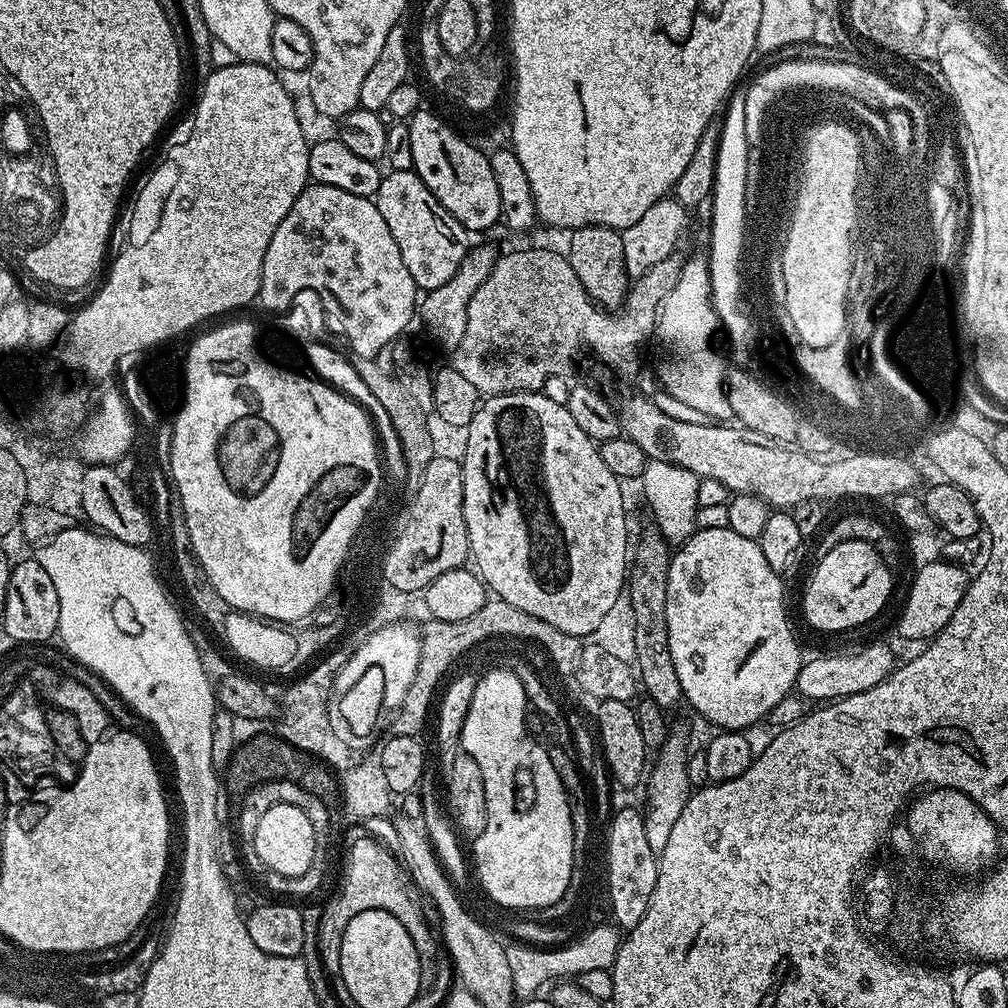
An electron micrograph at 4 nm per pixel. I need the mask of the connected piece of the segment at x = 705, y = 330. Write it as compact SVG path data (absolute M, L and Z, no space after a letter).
M688 256L682 266L682 274L674 290L660 307L658 341L664 347L665 360L660 364L660 380L673 401L684 402L687 406L707 409L715 400L723 401L726 396L722 385L726 380L726 367L718 349L712 345L716 328L721 321L716 315L712 302L711 274L708 269L709 257Z

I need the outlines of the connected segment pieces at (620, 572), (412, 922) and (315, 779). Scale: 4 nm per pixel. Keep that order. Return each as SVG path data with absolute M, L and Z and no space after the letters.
M540 390L502 392L487 397L467 426L469 438L466 441L466 454L462 463L464 521L468 531L468 547L475 571L499 599L510 602L510 606L518 606L518 610L526 610L526 614L534 614L534 618L542 618L542 622L550 622L550 626L558 626L558 630L566 630L566 634L588 638L601 623L609 619L611 607L626 588L626 577L630 571L630 536L628 540L628 520L624 517L624 492L620 489L621 481L606 468L606 463L600 457L597 441L578 430L578 422L570 418L567 407L561 401L559 404L558 401L536 391Z
M379 843L376 848L356 848L356 856L348 856L352 859L352 868L349 869L343 899L339 901L340 908L336 908L336 916L332 916L332 920L328 920L328 928L324 928L324 944L328 944L328 963L324 965L324 969L329 977L336 978L340 975L340 969L336 966L336 940L342 942L340 928L346 930L344 920L350 920L348 916L362 914L362 910L386 910L390 914L394 914L394 918L398 918L398 922L402 922L402 926L406 926L406 934L410 934L410 938L414 942L414 950L418 950L420 987L424 990L431 989L436 980L434 978L434 958L438 954L438 940L435 935L432 937L431 927L428 924L420 925L419 919L425 916L425 909L416 912L416 909L412 907L412 900L408 900L407 895L410 884L406 879L406 872L404 874L400 869L401 861L395 855L393 856L387 852L387 847L383 843Z
M264 732L261 736L250 737L245 744L237 743L228 767L222 772L223 787L227 794L229 792L230 795L236 796L235 798L243 798L250 789L258 787L259 784L282 779L294 782L294 786L302 786L302 790L314 794L314 798L318 798L318 802L326 806L333 826L340 826L340 823L345 822L340 781L334 775L333 769L317 760L311 752L302 752L285 742L279 735L271 736L270 733Z

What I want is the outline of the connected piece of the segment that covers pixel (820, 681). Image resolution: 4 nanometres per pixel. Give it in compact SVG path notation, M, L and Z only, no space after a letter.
M868 644L857 652L836 652L833 656L816 656L813 660L805 659L800 665L800 673L796 679L795 691L805 701L835 702L847 696L862 694L862 690L870 690L870 686L878 686L887 676L891 676L898 660L884 644Z

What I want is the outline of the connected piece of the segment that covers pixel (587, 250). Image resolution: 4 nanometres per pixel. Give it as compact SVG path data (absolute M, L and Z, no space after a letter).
M589 224L571 231L570 244L566 247L568 261L577 274L578 280L587 290L589 299L596 301L607 311L617 311L631 288L632 280L625 264L625 244L623 235L615 228Z

